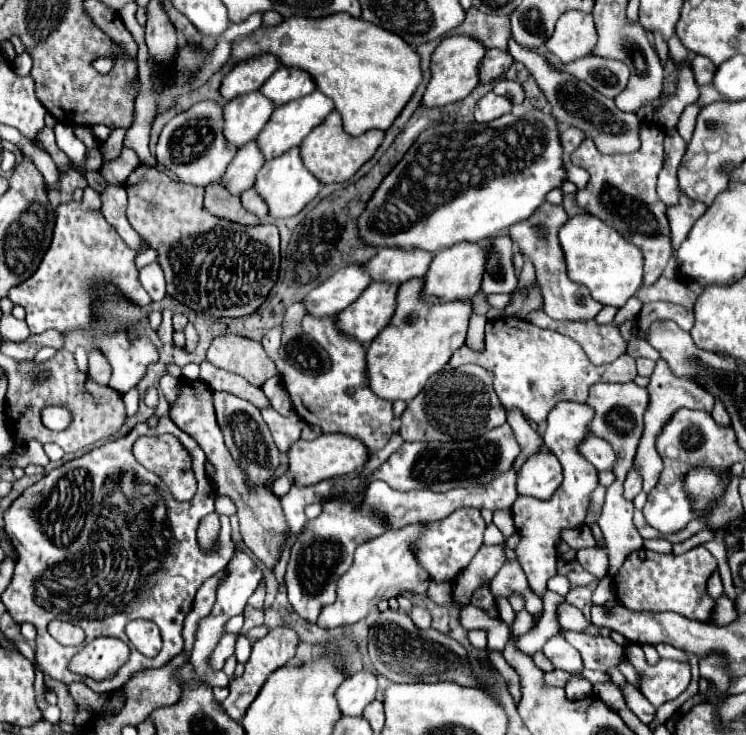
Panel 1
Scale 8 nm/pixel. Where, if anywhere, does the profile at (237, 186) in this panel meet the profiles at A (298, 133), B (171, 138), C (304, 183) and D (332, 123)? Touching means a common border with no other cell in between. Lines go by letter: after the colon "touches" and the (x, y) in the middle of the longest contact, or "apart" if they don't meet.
A: touches (260, 150)
B: touches (228, 165)
C: touches (258, 172)
D: apart

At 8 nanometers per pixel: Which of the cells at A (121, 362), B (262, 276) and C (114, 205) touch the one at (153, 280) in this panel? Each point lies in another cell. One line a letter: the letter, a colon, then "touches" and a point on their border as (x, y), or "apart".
A: apart
B: touches (163, 275)
C: apart

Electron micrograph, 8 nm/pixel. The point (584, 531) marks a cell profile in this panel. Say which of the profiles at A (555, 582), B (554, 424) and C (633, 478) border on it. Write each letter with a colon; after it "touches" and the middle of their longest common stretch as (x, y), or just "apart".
A: apart
B: touches (567, 528)
C: apart

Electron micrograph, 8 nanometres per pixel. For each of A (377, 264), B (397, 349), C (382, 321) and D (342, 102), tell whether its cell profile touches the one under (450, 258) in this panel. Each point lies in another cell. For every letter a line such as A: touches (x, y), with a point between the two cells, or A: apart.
A: touches (427, 266)
B: touches (437, 303)
C: apart
D: apart

